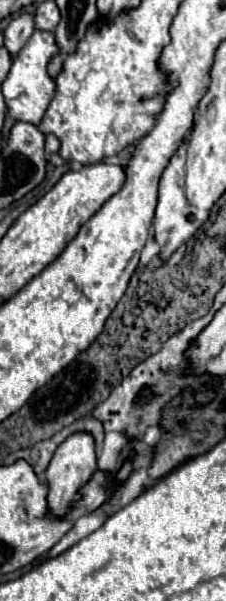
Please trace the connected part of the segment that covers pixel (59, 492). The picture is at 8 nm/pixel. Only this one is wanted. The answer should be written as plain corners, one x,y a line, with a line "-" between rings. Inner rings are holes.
73,433
69,435
55,451
49,467
47,467
47,485
49,485
49,511
53,515
65,515
69,505
79,499
79,489
89,481
93,471
97,469
95,457
95,441
91,433

